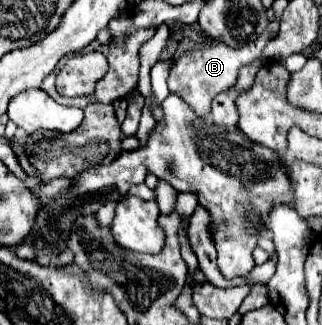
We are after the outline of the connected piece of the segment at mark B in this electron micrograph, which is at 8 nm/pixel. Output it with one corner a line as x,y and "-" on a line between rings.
279,17
273,19
267,25
267,29
261,33
261,37
257,41
249,43
249,45
243,45
239,49
231,49
227,45
219,45
219,41
213,41
209,45
187,51
179,59
175,59
175,65
173,65
171,75
169,75
169,91
183,97
191,105
191,109
195,109
195,113
199,113
203,117
209,115
213,97
227,91
227,89
231,89
237,83
239,69
243,65
249,65
249,63
257,61
261,57
261,51
267,47
267,43
275,39
277,31
279,31

